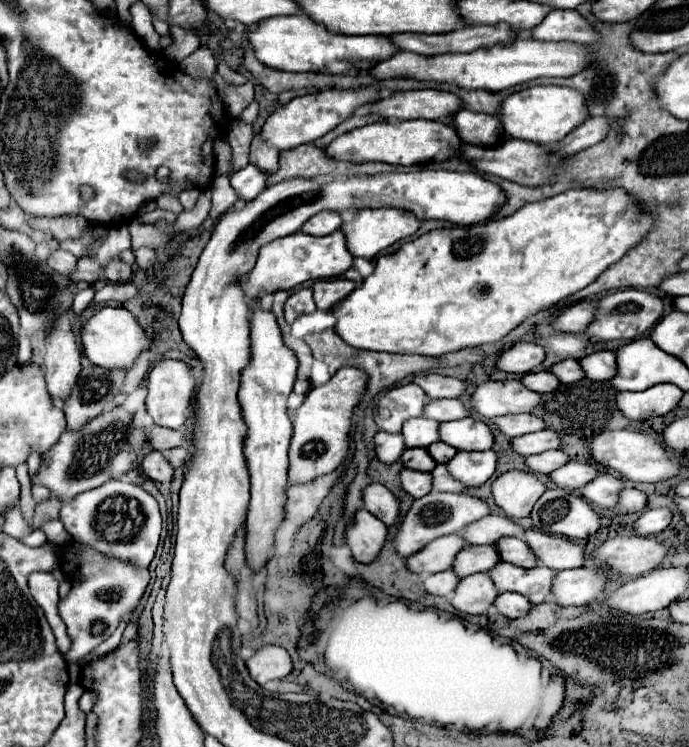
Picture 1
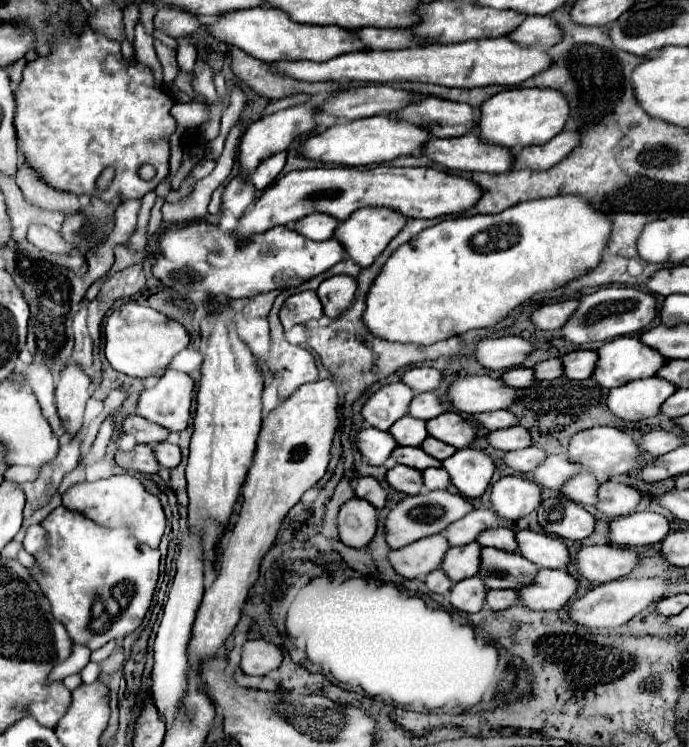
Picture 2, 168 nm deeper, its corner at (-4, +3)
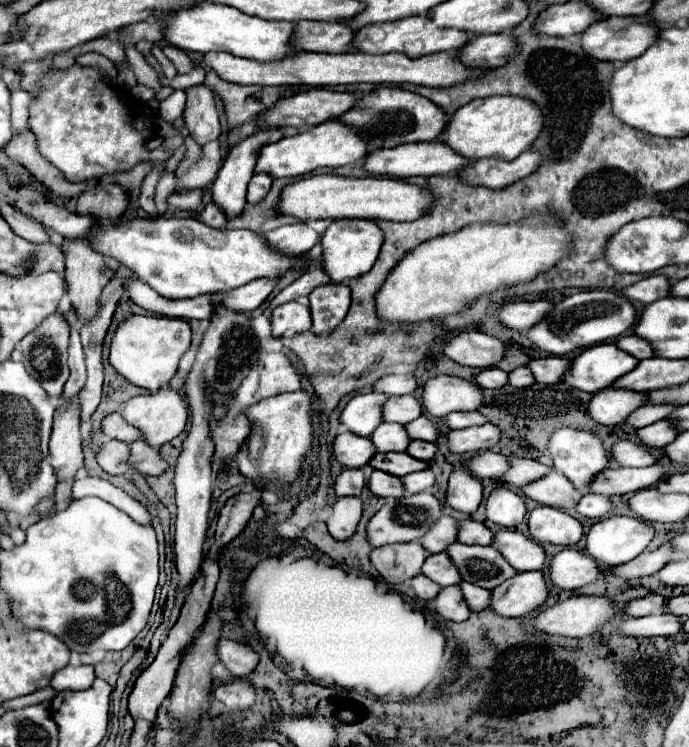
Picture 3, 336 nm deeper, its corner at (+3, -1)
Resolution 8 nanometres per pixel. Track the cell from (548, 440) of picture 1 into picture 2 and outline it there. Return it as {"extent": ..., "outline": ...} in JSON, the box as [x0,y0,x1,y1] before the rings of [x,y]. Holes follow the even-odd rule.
{"extent":[488,426,532,452],"outline":[[[512,426],[512,428],[502,428],[502,430],[494,430],[488,434],[488,442],[504,452],[512,452],[512,450],[522,450],[528,448],[532,444],[532,436],[526,428],[522,426]]]}

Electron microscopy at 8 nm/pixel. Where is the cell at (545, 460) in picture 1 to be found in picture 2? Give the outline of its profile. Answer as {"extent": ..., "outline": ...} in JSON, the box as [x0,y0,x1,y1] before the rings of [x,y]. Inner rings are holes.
{"extent":[504,446,548,472],"outline":[[[530,446],[530,448],[522,448],[522,450],[514,450],[514,452],[508,452],[504,456],[504,462],[508,466],[512,466],[514,470],[518,472],[532,472],[534,466],[540,466],[544,462],[548,454],[536,446]]]}

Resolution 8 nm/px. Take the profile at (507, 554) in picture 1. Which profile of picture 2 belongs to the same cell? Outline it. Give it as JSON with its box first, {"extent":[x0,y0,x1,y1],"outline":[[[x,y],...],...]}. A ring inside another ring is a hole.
{"extent":[478,526,516,552],"outline":[[[498,526],[498,528],[490,528],[484,530],[478,540],[480,546],[494,546],[498,550],[506,550],[506,552],[516,552],[516,538],[514,538],[514,530]]]}

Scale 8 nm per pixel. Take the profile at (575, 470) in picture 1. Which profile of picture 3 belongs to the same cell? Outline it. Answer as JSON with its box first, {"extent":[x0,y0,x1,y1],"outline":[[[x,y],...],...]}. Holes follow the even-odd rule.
{"extent":[503,456,551,488],"outline":[[[511,456],[509,462],[511,462],[511,466],[509,466],[507,474],[503,474],[503,482],[509,486],[515,486],[515,488],[525,486],[525,484],[541,478],[543,474],[547,474],[551,470],[551,468],[539,464],[537,460],[529,460],[529,458]]]}

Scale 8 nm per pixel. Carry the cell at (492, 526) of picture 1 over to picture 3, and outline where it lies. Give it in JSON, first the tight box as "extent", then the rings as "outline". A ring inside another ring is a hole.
{"extent":[419,516,457,554],"outline":[[[441,516],[439,522],[435,522],[435,526],[431,526],[431,530],[427,530],[427,534],[419,542],[429,554],[437,554],[443,552],[451,542],[455,542],[455,538],[457,522],[451,516]]]}

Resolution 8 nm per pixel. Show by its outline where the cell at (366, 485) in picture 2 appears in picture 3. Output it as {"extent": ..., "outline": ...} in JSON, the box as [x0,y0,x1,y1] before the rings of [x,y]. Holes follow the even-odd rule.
{"extent":[335,468,365,496],"outline":[[[345,468],[335,478],[335,494],[337,496],[361,496],[361,490],[365,486],[365,476],[361,468]]]}

